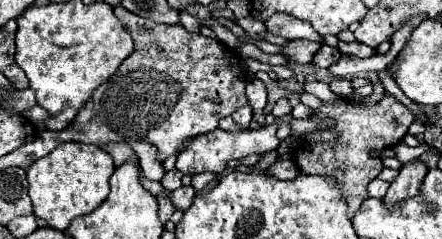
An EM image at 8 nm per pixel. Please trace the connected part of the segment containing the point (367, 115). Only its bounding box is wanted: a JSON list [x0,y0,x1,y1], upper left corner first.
[292,94,416,218]

